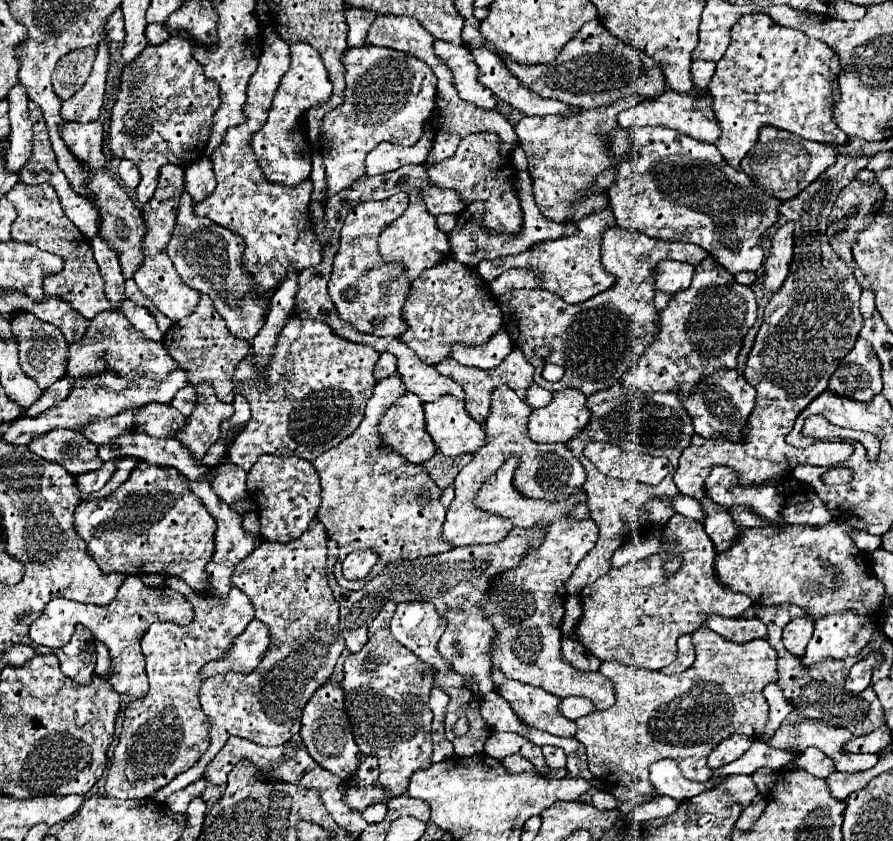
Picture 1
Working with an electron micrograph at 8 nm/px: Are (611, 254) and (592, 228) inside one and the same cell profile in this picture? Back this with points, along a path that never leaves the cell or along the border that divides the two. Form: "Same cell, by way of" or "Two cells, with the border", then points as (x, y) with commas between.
Two cells, with the border (601, 293), (612, 288), (612, 285), (615, 283), (615, 277), (604, 269), (601, 262), (602, 237), (608, 227), (617, 224)

